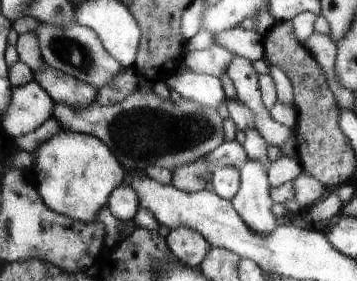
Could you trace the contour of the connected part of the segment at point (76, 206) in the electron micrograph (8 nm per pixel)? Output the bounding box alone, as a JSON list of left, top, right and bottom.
[28,130,126,225]

